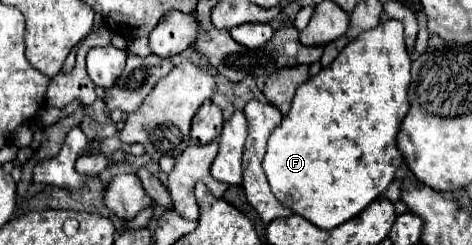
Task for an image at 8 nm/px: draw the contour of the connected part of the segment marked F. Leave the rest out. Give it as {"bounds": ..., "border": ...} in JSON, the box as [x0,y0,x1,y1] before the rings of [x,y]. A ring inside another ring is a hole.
{"bounds":[263,19,411,229],"border":[[[389,19],[361,33],[319,75],[297,87],[293,105],[267,141],[263,171],[281,205],[305,217],[319,229],[333,229],[365,211],[393,181],[403,157],[397,153],[397,131],[409,111],[407,85],[411,59],[403,41],[401,21]]]}

